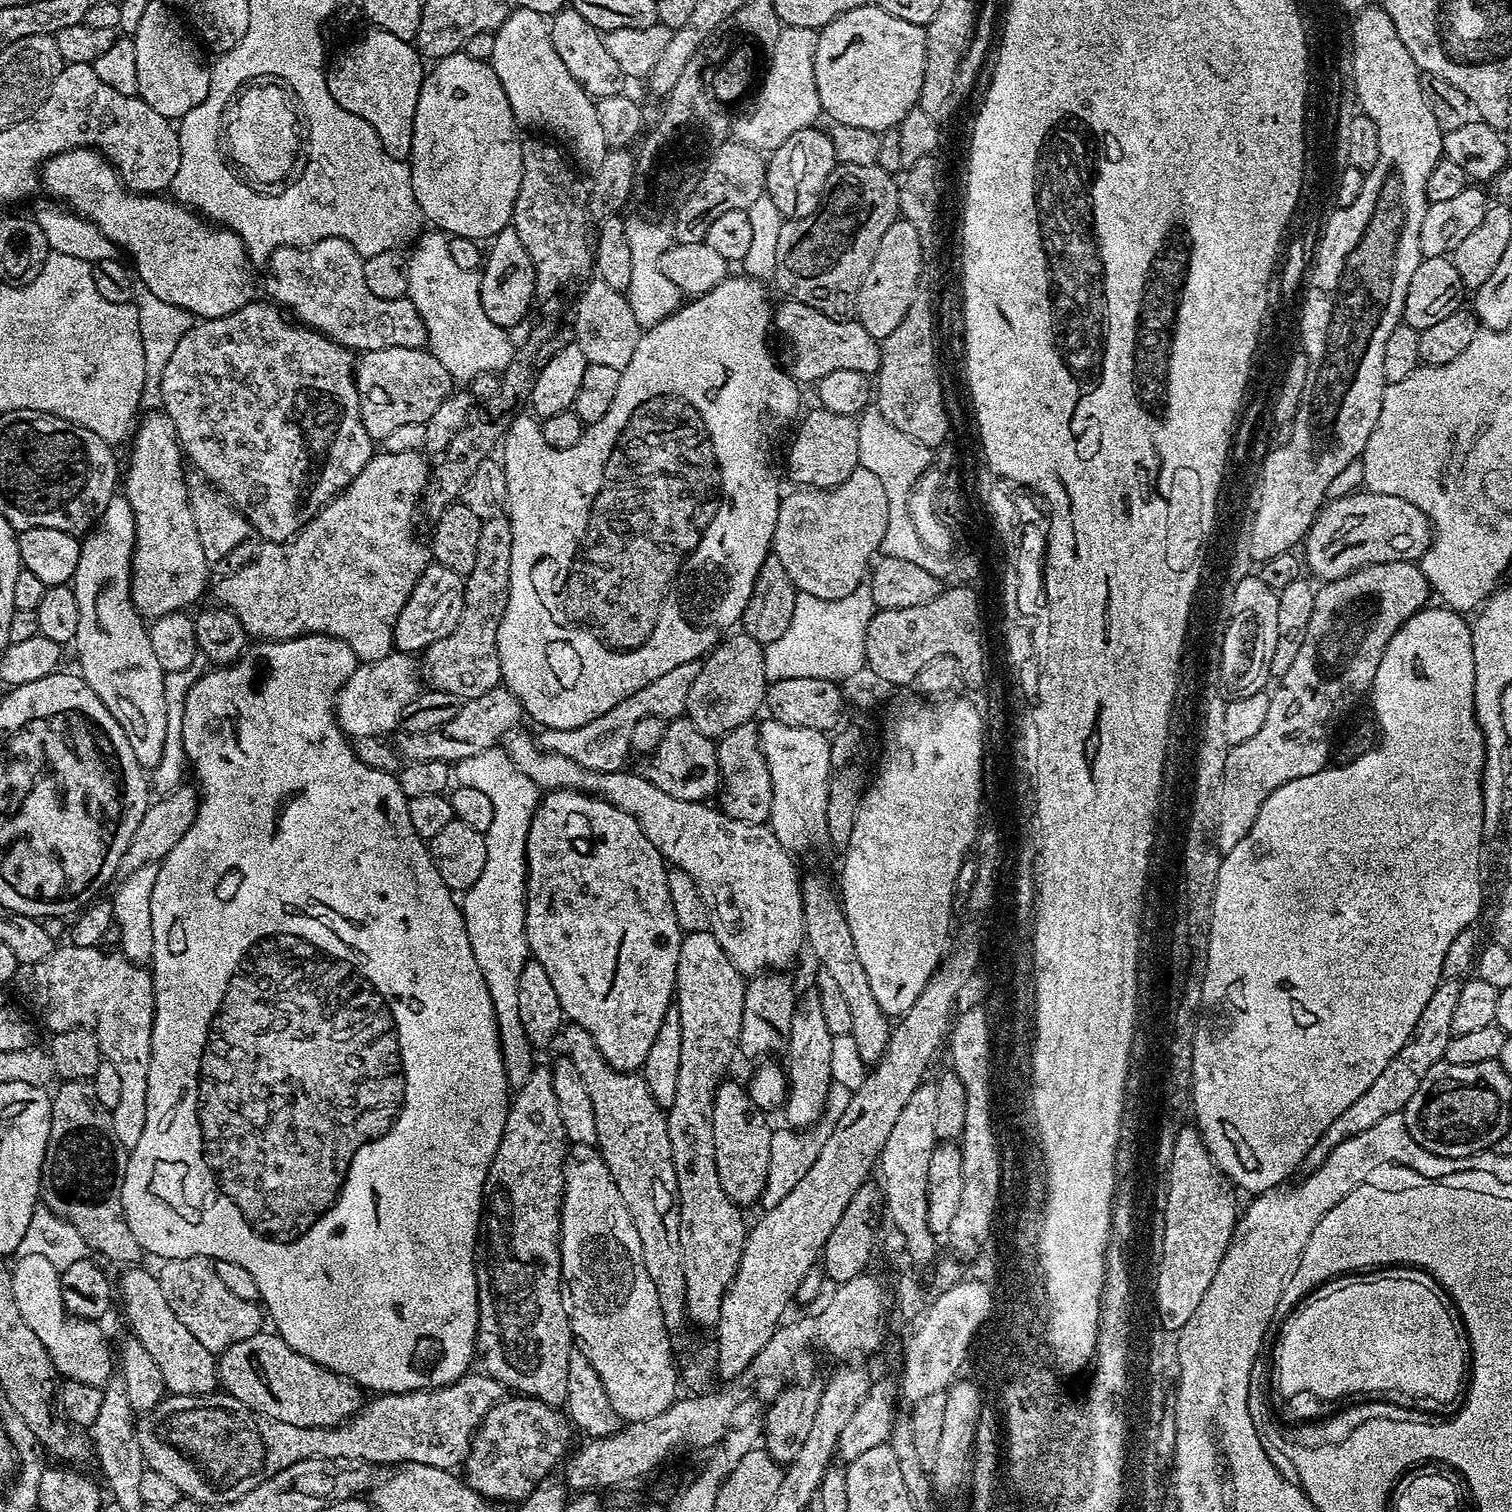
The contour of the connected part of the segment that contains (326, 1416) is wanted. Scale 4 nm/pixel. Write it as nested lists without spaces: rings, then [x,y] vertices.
[[[261,1330],[254,1338],[245,1338],[243,1342],[234,1342],[218,1356],[218,1380],[223,1391],[238,1398],[250,1410],[278,1422],[290,1422],[290,1426],[307,1428],[336,1428],[349,1420],[362,1403],[362,1389],[359,1384],[340,1376],[337,1372],[322,1367],[318,1362],[298,1354],[279,1334],[272,1330]]]

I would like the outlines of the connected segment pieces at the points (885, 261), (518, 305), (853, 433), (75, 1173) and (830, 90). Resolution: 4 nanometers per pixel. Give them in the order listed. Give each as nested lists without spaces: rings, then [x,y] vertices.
[[[897,218],[886,230],[882,243],[878,245],[878,254],[870,262],[870,270],[858,290],[855,319],[875,340],[884,340],[906,318],[906,310],[914,302],[916,287],[919,286],[923,270],[923,248],[919,241],[918,230],[909,220]]]
[[[503,228],[491,241],[490,247],[492,249],[487,249],[480,272],[482,310],[486,312],[486,318],[490,318],[490,322],[512,330],[515,329],[515,324],[520,324],[527,318],[528,311],[532,308],[532,300],[537,299],[536,271],[515,228]]]
[[[816,406],[813,412],[805,411],[799,421],[800,429],[792,440],[792,453],[788,456],[788,476],[793,480],[793,485],[806,488],[833,488],[850,478],[852,471],[860,467],[858,458],[858,423],[853,417],[846,414],[834,414],[830,410]]]
[[[66,1080],[59,1086],[60,1093],[51,1097],[50,1138],[40,1175],[40,1200],[43,1207],[74,1226],[97,1257],[105,1256],[119,1266],[135,1265],[142,1250],[130,1234],[122,1210],[126,1152],[114,1138],[109,1109],[96,1101],[91,1082]]]
[[[866,2],[861,8],[850,10],[838,18],[834,18],[819,29],[816,38],[816,50],[814,54],[814,80],[818,82],[818,98],[820,107],[825,117],[829,116],[829,121],[845,124],[846,126],[862,126],[862,130],[870,130],[877,134],[895,129],[906,118],[906,114],[911,108],[917,107],[920,102],[920,91],[922,90],[922,78],[926,70],[926,31],[921,25],[914,22],[902,22],[902,18],[894,18],[894,14],[886,14],[886,10],[876,7],[875,3]]]

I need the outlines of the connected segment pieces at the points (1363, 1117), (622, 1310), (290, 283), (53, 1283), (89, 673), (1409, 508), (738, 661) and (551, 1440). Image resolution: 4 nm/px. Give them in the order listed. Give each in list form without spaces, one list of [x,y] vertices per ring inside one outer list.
[[[1444,980],[1434,990],[1434,994],[1430,994],[1430,1002],[1426,1002],[1422,1018],[1418,1018],[1418,1026],[1414,1026],[1412,1037],[1408,1039],[1406,1046],[1402,1046],[1402,1050],[1398,1050],[1398,1054],[1394,1054],[1394,1058],[1386,1062],[1386,1070],[1382,1070],[1382,1074],[1374,1078],[1374,1083],[1366,1089],[1366,1094],[1361,1094],[1348,1109],[1338,1114],[1338,1118],[1334,1118],[1334,1122],[1330,1122],[1328,1129],[1320,1135],[1318,1142],[1306,1154],[1303,1163],[1305,1169],[1322,1167],[1330,1150],[1334,1150],[1338,1142],[1346,1142],[1346,1138],[1354,1138],[1362,1134],[1362,1130],[1378,1126],[1378,1122],[1382,1122],[1382,1118],[1390,1114],[1403,1113],[1406,1102],[1410,1102],[1414,1090],[1418,1090],[1418,1082],[1426,1078],[1426,1070],[1444,1060],[1446,1046],[1453,1038],[1450,1021],[1454,1016],[1454,1005],[1458,1003],[1459,993],[1460,984],[1457,981]]]
[[[596,1154],[584,1156],[581,1160],[574,1161],[573,1164],[571,1161],[564,1170],[564,1204],[560,1208],[560,1278],[575,1343],[584,1351],[586,1358],[590,1358],[594,1370],[598,1370],[598,1378],[602,1378],[602,1386],[606,1386],[606,1398],[610,1398],[610,1406],[614,1406],[621,1421],[631,1422],[654,1418],[676,1403],[678,1399],[678,1393],[676,1393],[678,1364],[674,1359],[672,1341],[664,1325],[662,1310],[658,1306],[658,1290],[654,1290],[654,1282],[650,1282],[650,1274],[646,1270],[646,1262],[642,1258],[642,1242],[638,1238],[638,1230],[634,1230],[630,1210],[626,1210],[626,1202],[622,1202],[622,1194],[618,1194],[618,1186],[614,1186],[614,1178],[608,1172],[604,1161]]]
[[[326,238],[319,240],[317,244],[298,248],[280,248],[266,261],[268,273],[262,276],[262,288],[263,291],[264,288],[268,291],[267,299],[271,303],[287,310],[303,327],[321,332],[335,344],[351,348],[353,353],[363,354],[387,348],[424,348],[428,342],[428,335],[416,309],[417,301],[412,298],[403,300],[378,298],[378,294],[373,294],[370,286],[366,286],[364,262],[365,257],[359,256],[354,246],[350,246],[350,242],[342,238]]]
[[[40,1254],[20,1256],[13,1267],[14,1302],[18,1302],[18,1314],[22,1314],[26,1326],[38,1334],[38,1342],[46,1348],[52,1365],[64,1380],[77,1380],[86,1382],[95,1388],[103,1388],[114,1373],[114,1348],[108,1345],[101,1326],[95,1320],[84,1320],[71,1316],[63,1304],[62,1290],[60,1289],[60,1272],[45,1257]]]
[[[122,494],[114,495],[93,530],[80,543],[78,567],[72,579],[79,612],[78,634],[73,640],[73,645],[78,652],[80,675],[122,727],[140,767],[151,770],[161,761],[165,750],[165,672],[159,665],[154,650],[151,649],[147,625],[132,602],[132,554],[135,544],[136,527],[129,500]]]
[[[1357,490],[1348,496],[1329,499],[1321,507],[1316,521],[1308,528],[1308,535],[1302,541],[1302,560],[1308,568],[1317,576],[1317,581],[1327,582],[1348,576],[1357,568],[1365,568],[1371,564],[1382,562],[1402,562],[1410,560],[1418,562],[1426,554],[1426,550],[1432,545],[1432,523],[1428,521],[1428,515],[1414,502],[1406,502],[1406,498],[1398,498],[1394,494],[1378,494],[1367,490]]]
[[[742,630],[737,636],[728,634],[703,657],[698,678],[690,686],[687,719],[713,738],[725,736],[730,730],[749,723],[759,708],[765,707],[765,691],[770,683],[764,665],[764,645]]]
[[[512,1394],[500,1401],[484,1415],[484,1421],[472,1438],[472,1448],[468,1452],[468,1459],[462,1465],[466,1483],[478,1494],[482,1494],[489,1502],[496,1500],[513,1500],[519,1502],[543,1482],[547,1476],[553,1475],[556,1463],[565,1459],[564,1451],[568,1448],[568,1439],[574,1433],[573,1425],[567,1415],[559,1407],[547,1404],[533,1396]]]

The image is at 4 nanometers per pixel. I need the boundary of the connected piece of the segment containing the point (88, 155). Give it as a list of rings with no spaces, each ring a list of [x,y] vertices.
[[[75,148],[70,152],[60,152],[45,161],[42,166],[42,188],[50,195],[57,196],[64,203],[61,205],[67,206],[80,219],[95,224],[99,232],[110,238],[110,242],[115,244],[117,249],[124,251],[125,248],[132,259],[131,267],[139,283],[140,280],[144,283],[143,291],[154,294],[154,298],[170,302],[170,306],[178,306],[200,320],[222,318],[234,314],[234,310],[242,310],[242,306],[253,303],[255,296],[252,295],[255,294],[256,288],[258,292],[258,276],[252,273],[252,258],[238,236],[223,226],[213,226],[193,209],[177,204],[175,199],[163,200],[165,197],[160,194],[129,192],[115,168],[99,152]]]

